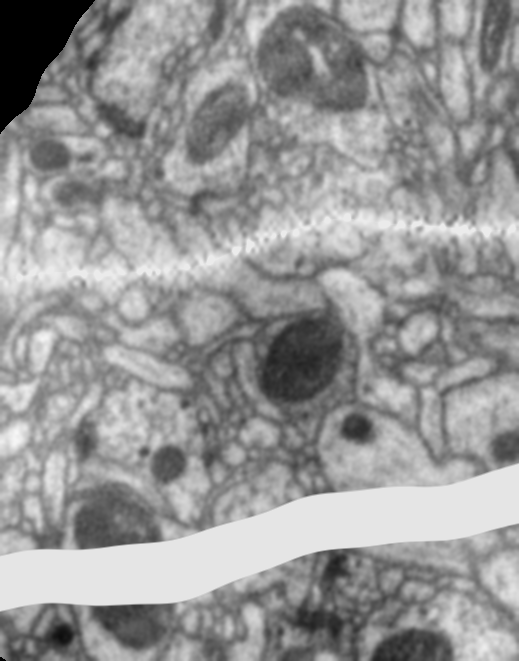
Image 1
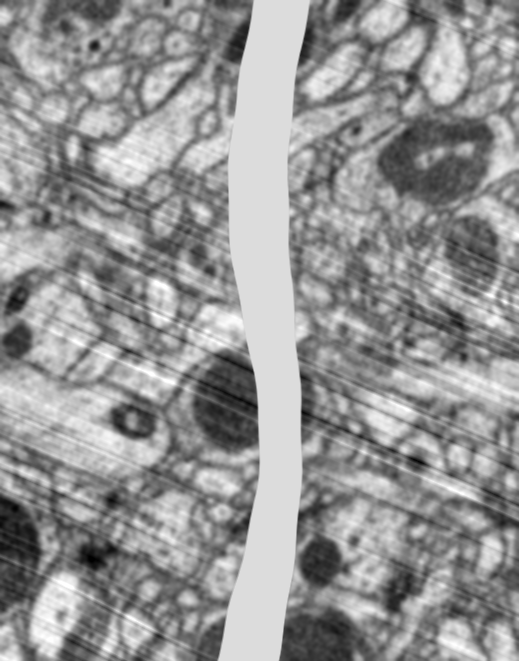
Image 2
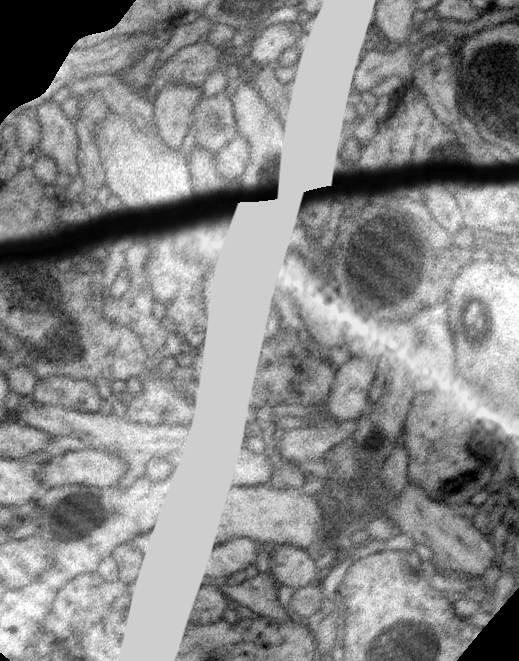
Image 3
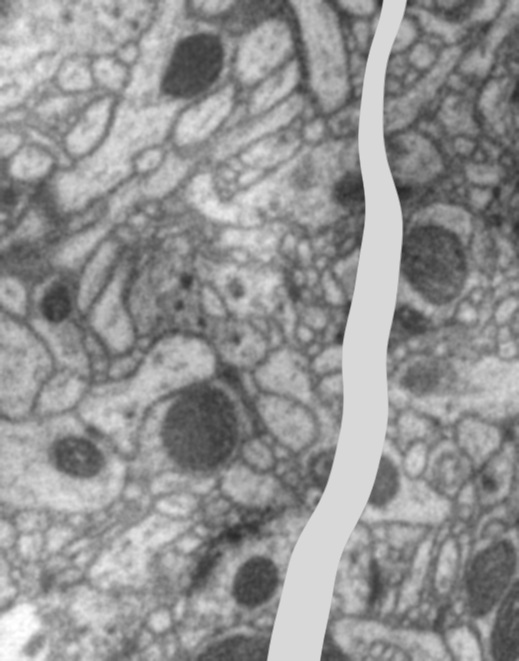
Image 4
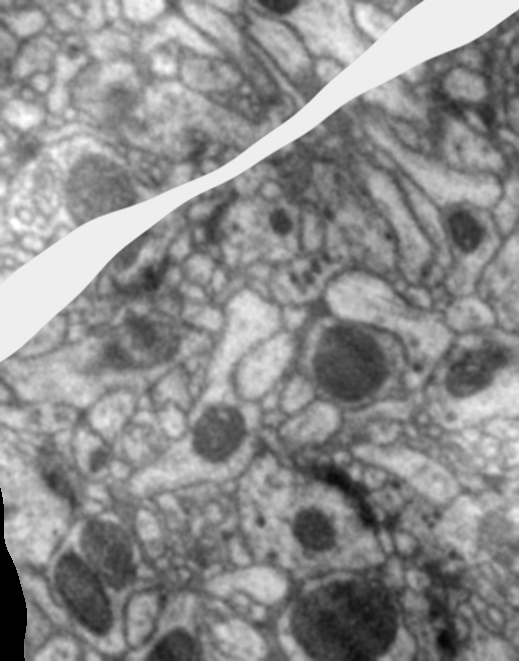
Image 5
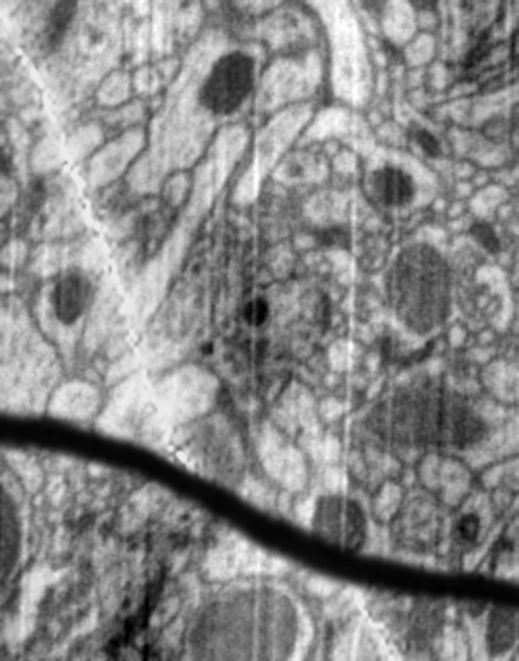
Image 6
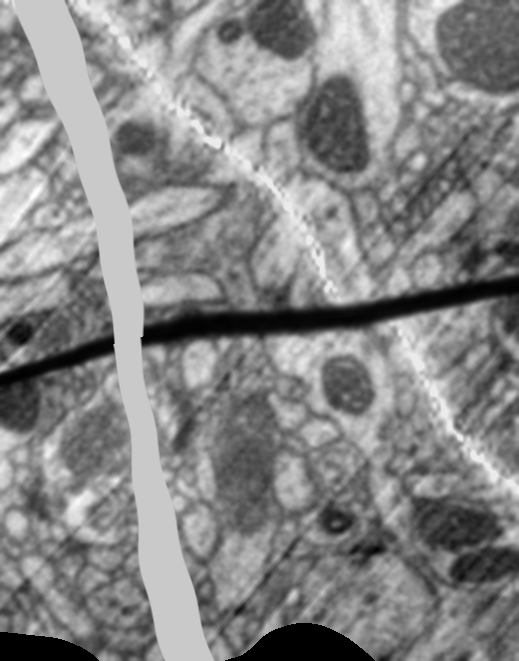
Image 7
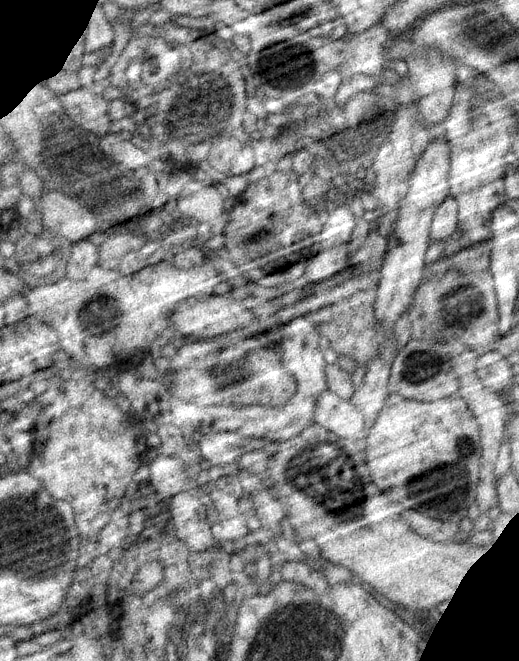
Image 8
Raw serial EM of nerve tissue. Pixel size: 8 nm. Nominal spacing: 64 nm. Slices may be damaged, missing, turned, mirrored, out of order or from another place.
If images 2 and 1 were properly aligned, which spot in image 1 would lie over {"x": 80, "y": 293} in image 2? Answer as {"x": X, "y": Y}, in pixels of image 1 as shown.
{"x": 491, "y": 371}

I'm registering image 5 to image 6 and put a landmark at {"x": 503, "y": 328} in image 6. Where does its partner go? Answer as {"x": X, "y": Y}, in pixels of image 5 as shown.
{"x": 13, "y": 236}

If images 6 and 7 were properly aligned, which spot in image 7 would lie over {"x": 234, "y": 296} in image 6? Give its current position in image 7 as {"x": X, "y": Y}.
{"x": 181, "y": 293}

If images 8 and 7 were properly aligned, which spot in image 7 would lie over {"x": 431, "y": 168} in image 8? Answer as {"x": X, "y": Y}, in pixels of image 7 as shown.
{"x": 22, "y": 259}

